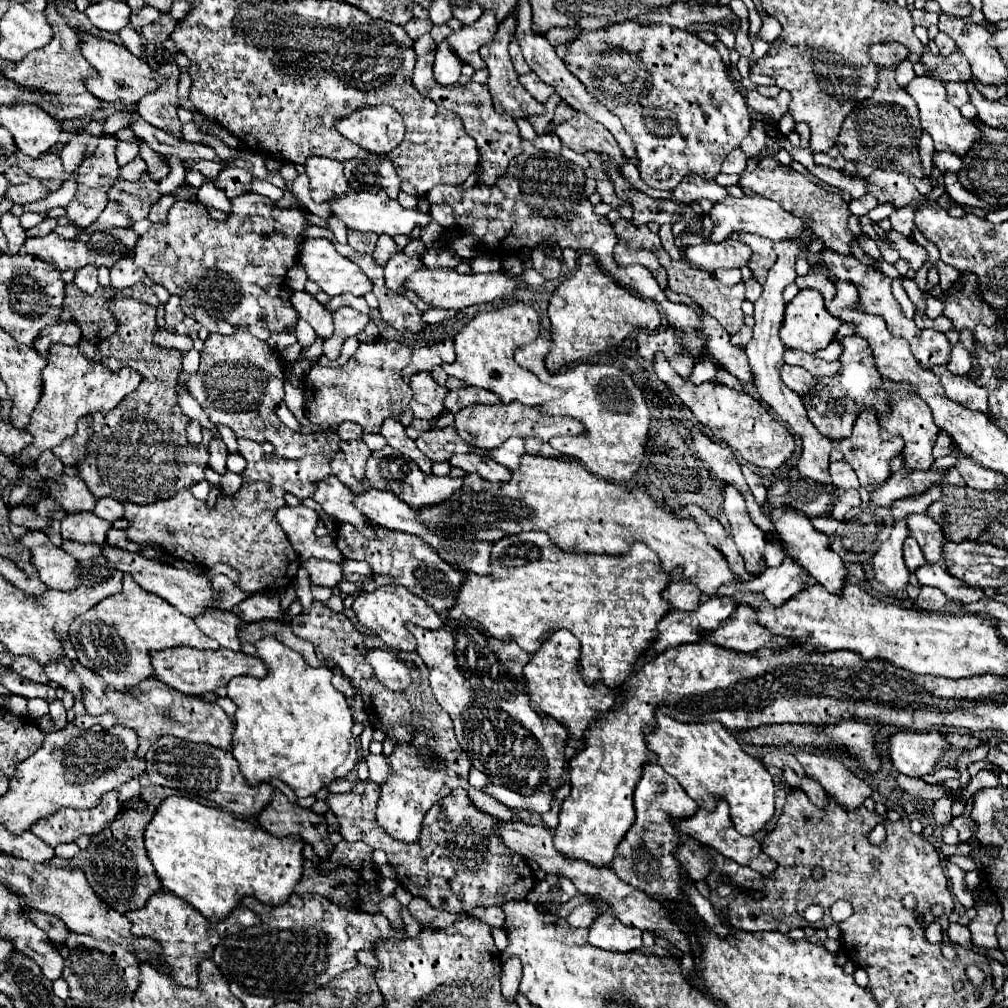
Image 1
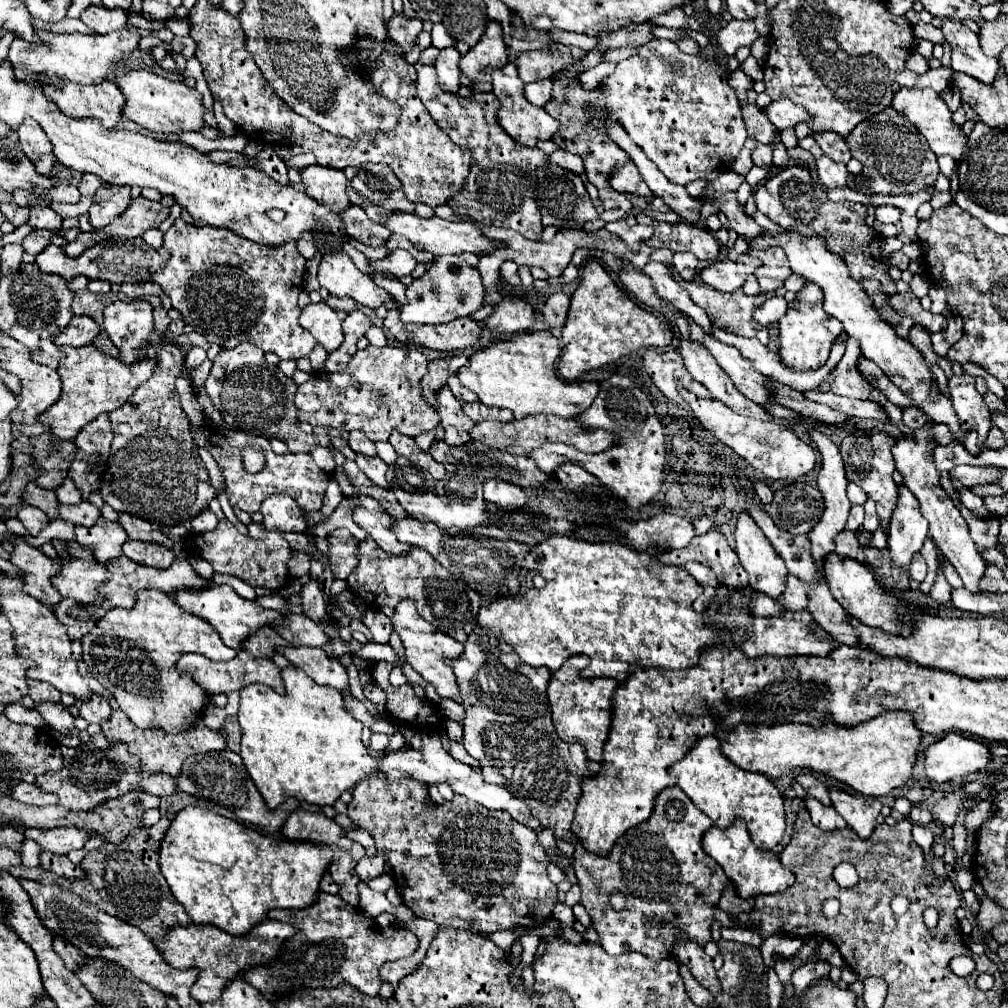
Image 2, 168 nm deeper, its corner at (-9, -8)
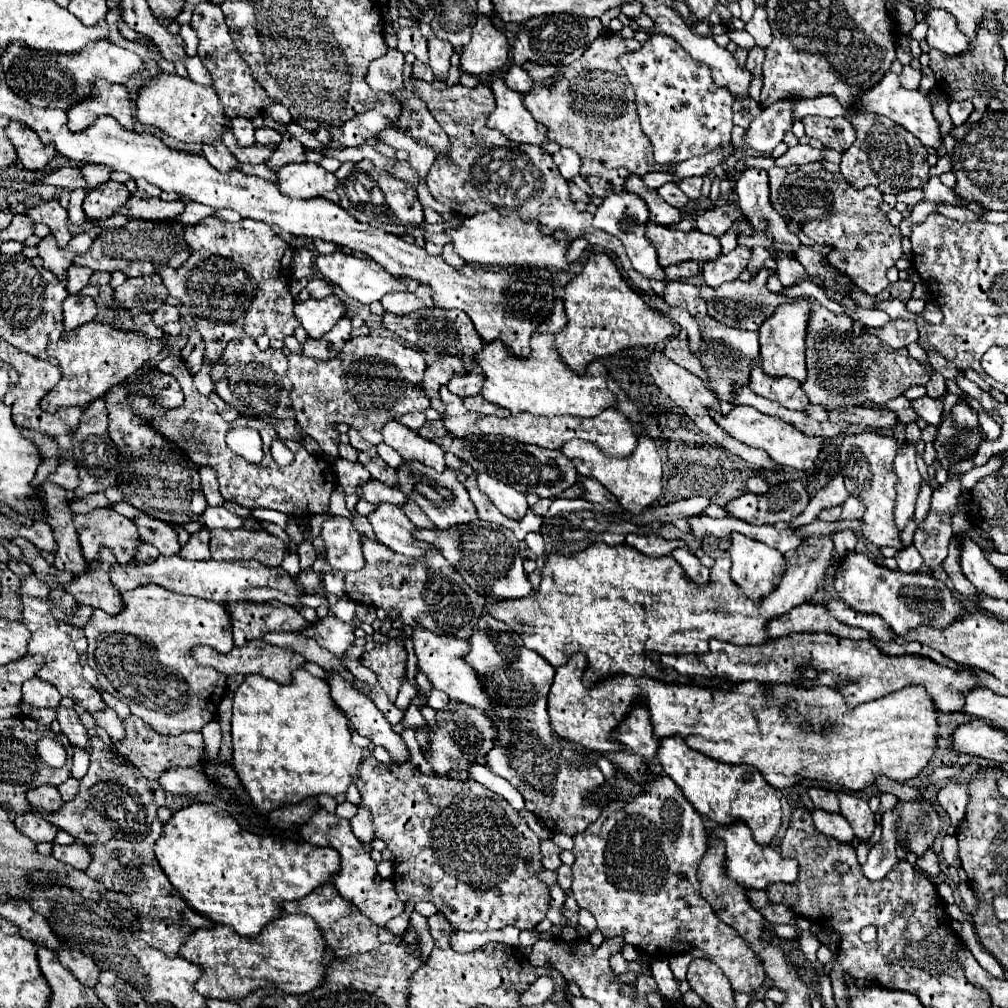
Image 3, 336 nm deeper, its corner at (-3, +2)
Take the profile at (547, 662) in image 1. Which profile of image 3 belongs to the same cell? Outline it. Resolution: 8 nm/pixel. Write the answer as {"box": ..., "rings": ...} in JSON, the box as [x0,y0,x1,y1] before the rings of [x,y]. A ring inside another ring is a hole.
{"box":[548,660,938,790],"rings":[[[568,660],[566,666],[556,668],[556,676],[548,694],[548,714],[552,720],[552,730],[560,738],[596,752],[614,752],[622,748],[622,744],[616,742],[610,732],[628,716],[632,704],[644,704],[648,708],[656,738],[680,736],[692,750],[698,750],[714,760],[726,764],[750,764],[758,768],[766,782],[776,790],[796,786],[796,782],[800,784],[802,780],[820,780],[848,790],[862,790],[880,774],[896,782],[906,782],[916,778],[928,766],[934,750],[938,748],[938,714],[934,714],[934,702],[930,700],[926,688],[914,684],[884,698],[850,708],[838,688],[826,686],[808,690],[796,688],[792,684],[746,682],[728,690],[716,690],[698,684],[668,686],[654,678],[612,676],[586,688],[576,670],[580,670],[576,660]]]}

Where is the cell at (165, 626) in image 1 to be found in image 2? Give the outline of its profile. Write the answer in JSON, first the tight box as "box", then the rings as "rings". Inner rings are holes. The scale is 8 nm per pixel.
{"box":[80,590,236,734],"rings":[[[142,590],[136,596],[134,608],[114,608],[110,610],[86,636],[80,640],[82,644],[82,660],[86,662],[92,676],[112,692],[118,706],[138,728],[160,728],[168,734],[188,730],[194,726],[194,720],[204,712],[204,698],[206,694],[188,675],[178,674],[176,662],[186,652],[198,652],[214,660],[232,660],[236,650],[224,646],[218,632],[204,622],[202,618],[180,610],[174,600],[158,590]]]}

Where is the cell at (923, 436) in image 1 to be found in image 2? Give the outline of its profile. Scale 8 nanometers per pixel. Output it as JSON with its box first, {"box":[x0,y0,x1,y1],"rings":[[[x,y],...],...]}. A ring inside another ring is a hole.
{"box":[892,426,986,592],"rings":[[[924,426],[920,430],[916,430],[914,436],[898,438],[896,444],[892,446],[892,454],[896,460],[898,472],[904,476],[904,484],[918,498],[920,512],[930,522],[932,540],[936,542],[940,552],[952,562],[952,566],[958,570],[960,578],[964,580],[964,588],[978,592],[978,582],[984,576],[986,564],[984,564],[980,552],[976,550],[976,544],[970,540],[970,532],[968,532],[968,524],[966,524],[964,516],[960,514],[960,510],[956,508],[956,504],[950,500],[950,496],[944,492],[944,488],[940,484],[940,472],[936,470],[936,464],[934,464],[936,446],[938,446],[938,442],[934,440],[932,428]]]}

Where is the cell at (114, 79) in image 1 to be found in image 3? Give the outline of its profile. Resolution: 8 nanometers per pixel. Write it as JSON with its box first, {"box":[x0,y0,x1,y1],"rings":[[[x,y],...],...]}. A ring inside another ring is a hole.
{"box":[136,74,232,144],"rings":[[[162,74],[148,80],[148,84],[140,88],[136,118],[146,126],[154,126],[164,134],[188,144],[212,144],[214,140],[222,138],[224,130],[232,130],[232,122],[224,114],[220,96],[214,92],[214,88],[200,86],[178,74]]]}

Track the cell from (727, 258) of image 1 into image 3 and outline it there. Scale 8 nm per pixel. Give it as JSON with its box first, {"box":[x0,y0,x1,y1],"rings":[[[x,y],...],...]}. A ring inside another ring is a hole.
{"box":[702,246,750,288],"rings":[[[736,246],[730,254],[718,256],[716,260],[706,262],[702,266],[704,282],[710,288],[718,288],[724,282],[732,282],[746,270],[748,262],[750,262],[750,250],[744,246]]]}

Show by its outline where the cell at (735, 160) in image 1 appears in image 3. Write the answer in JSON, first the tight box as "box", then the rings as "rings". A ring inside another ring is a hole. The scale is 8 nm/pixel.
{"box":[678,176,702,202],"rings":[[[692,176],[690,180],[680,180],[678,182],[678,186],[680,186],[680,190],[692,200],[692,202],[696,202],[698,200],[698,196],[700,196],[700,186],[702,186],[702,176]]]}

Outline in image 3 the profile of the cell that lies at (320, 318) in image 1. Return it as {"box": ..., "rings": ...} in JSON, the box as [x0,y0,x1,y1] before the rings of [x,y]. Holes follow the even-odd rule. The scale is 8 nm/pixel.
{"box":[294,294,346,338],"rings":[[[332,294],[322,300],[310,298],[306,302],[296,302],[294,312],[308,336],[320,338],[346,314],[346,308],[344,302]]]}

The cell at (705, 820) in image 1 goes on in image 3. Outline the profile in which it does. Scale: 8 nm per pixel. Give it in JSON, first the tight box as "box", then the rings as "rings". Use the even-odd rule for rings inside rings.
{"box":[712,822,798,890],"rings":[[[736,822],[732,826],[716,826],[712,834],[726,842],[726,872],[728,872],[728,876],[740,884],[746,884],[746,888],[764,890],[774,882],[794,882],[796,880],[798,860],[782,858],[774,848],[756,844],[750,828],[744,822]]]}

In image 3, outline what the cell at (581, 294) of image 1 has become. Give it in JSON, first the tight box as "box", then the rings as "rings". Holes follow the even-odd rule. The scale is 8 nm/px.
{"box":[556,254,674,372],"rings":[[[592,254],[584,270],[568,282],[564,288],[564,308],[568,324],[556,334],[556,350],[574,372],[586,372],[588,364],[596,358],[606,358],[634,346],[658,344],[674,334],[674,324],[654,312],[630,288],[606,254]]]}

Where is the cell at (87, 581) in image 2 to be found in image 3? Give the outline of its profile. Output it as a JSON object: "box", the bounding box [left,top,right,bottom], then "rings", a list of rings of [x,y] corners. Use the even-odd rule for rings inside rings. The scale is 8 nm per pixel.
{"box":[64,570,124,614],"rings":[[[86,570],[82,576],[74,578],[72,584],[64,586],[78,604],[100,608],[108,614],[120,614],[124,610],[124,602],[120,598],[120,590],[108,578],[106,570]]]}

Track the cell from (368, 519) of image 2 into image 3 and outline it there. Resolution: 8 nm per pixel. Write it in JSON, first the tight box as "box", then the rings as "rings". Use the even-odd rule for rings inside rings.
{"box":[368,504,434,560],"rings":[[[378,504],[378,508],[368,516],[378,542],[390,546],[394,552],[410,556],[414,560],[422,558],[426,550],[434,550],[434,546],[426,546],[414,538],[416,526],[408,520],[402,508],[394,504]]]}

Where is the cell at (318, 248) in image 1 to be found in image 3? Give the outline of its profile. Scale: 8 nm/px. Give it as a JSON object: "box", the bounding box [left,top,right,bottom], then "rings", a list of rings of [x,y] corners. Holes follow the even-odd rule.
{"box":[316,252,406,304],"rings":[[[342,252],[318,254],[316,256],[316,266],[318,266],[320,274],[326,280],[330,280],[332,284],[340,286],[346,296],[350,296],[350,298],[354,298],[354,300],[358,300],[362,304],[372,304],[372,302],[378,302],[384,294],[406,290],[406,282],[404,280],[390,276],[378,262],[374,262],[370,258],[356,258],[352,254],[342,254]]]}

